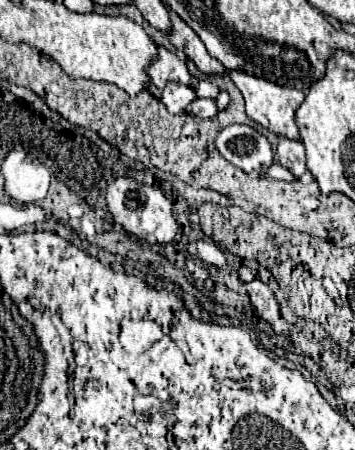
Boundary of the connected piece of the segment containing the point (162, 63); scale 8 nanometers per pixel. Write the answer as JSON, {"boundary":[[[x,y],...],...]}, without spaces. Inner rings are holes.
{"boundary":[[[157,46],[157,60],[145,68],[145,74],[149,76],[149,92],[155,98],[161,96],[161,88],[165,88],[167,80],[177,80],[179,84],[191,84],[191,74],[185,62],[163,46]]]}

